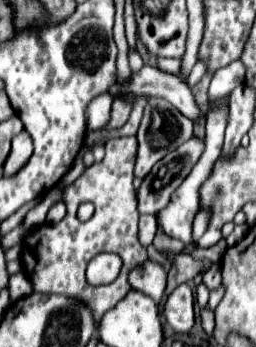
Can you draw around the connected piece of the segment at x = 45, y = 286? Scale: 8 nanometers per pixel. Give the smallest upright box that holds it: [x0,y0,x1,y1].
[22,137,146,327]

